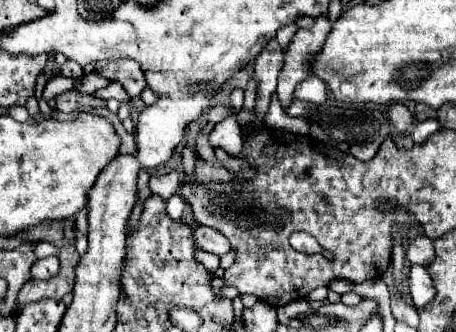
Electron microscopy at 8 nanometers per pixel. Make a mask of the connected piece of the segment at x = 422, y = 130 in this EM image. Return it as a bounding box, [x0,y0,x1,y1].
[412,118,440,144]

